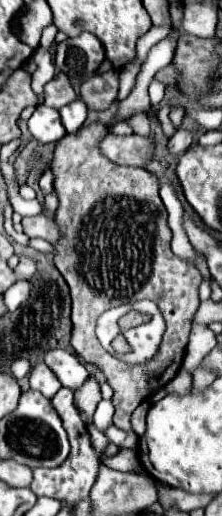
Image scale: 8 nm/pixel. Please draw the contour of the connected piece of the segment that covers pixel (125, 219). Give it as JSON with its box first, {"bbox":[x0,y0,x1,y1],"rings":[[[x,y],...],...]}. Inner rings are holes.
{"bbox":[53,122,201,432],"rings":[[[91,122],[83,128],[79,128],[73,134],[65,134],[57,144],[55,144],[55,156],[53,156],[53,174],[55,174],[55,192],[59,206],[55,210],[55,222],[59,228],[59,240],[53,244],[55,246],[55,266],[69,284],[71,290],[71,322],[73,322],[73,332],[71,332],[71,346],[75,348],[77,356],[81,356],[85,362],[95,364],[107,378],[107,384],[115,390],[113,394],[113,406],[115,406],[115,416],[113,424],[125,432],[133,432],[131,428],[131,414],[133,410],[147,400],[157,388],[163,388],[169,380],[173,380],[181,368],[189,330],[191,330],[191,316],[195,316],[199,308],[199,284],[201,284],[201,274],[199,270],[177,258],[171,248],[171,230],[167,226],[167,212],[165,206],[159,198],[159,180],[155,174],[143,170],[143,168],[131,168],[131,166],[117,166],[111,160],[107,160],[97,144],[101,140],[101,134],[107,132],[107,128],[101,122]],[[137,300],[153,300],[167,324],[167,330],[163,334],[163,340],[159,344],[157,354],[145,362],[145,364],[127,364],[121,362],[119,358],[111,356],[97,340],[95,336],[95,326],[97,318],[121,304],[131,304]]]}

